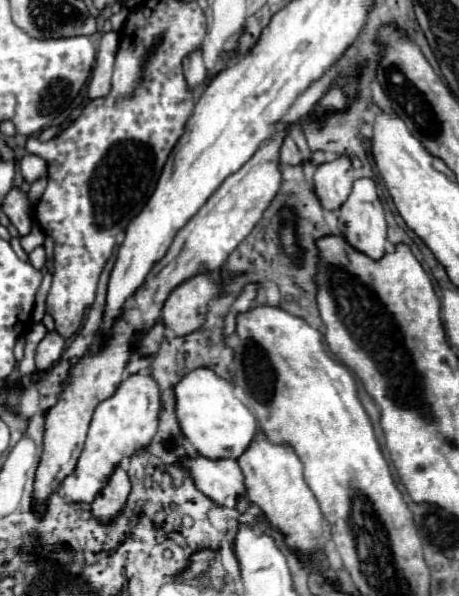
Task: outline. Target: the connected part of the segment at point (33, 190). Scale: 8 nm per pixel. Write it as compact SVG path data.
M46 177L38 179L36 183L32 183L32 187L30 187L30 191L28 191L28 201L30 201L32 207L34 207L36 201L42 197L42 191L44 191L44 189L46 189Z

